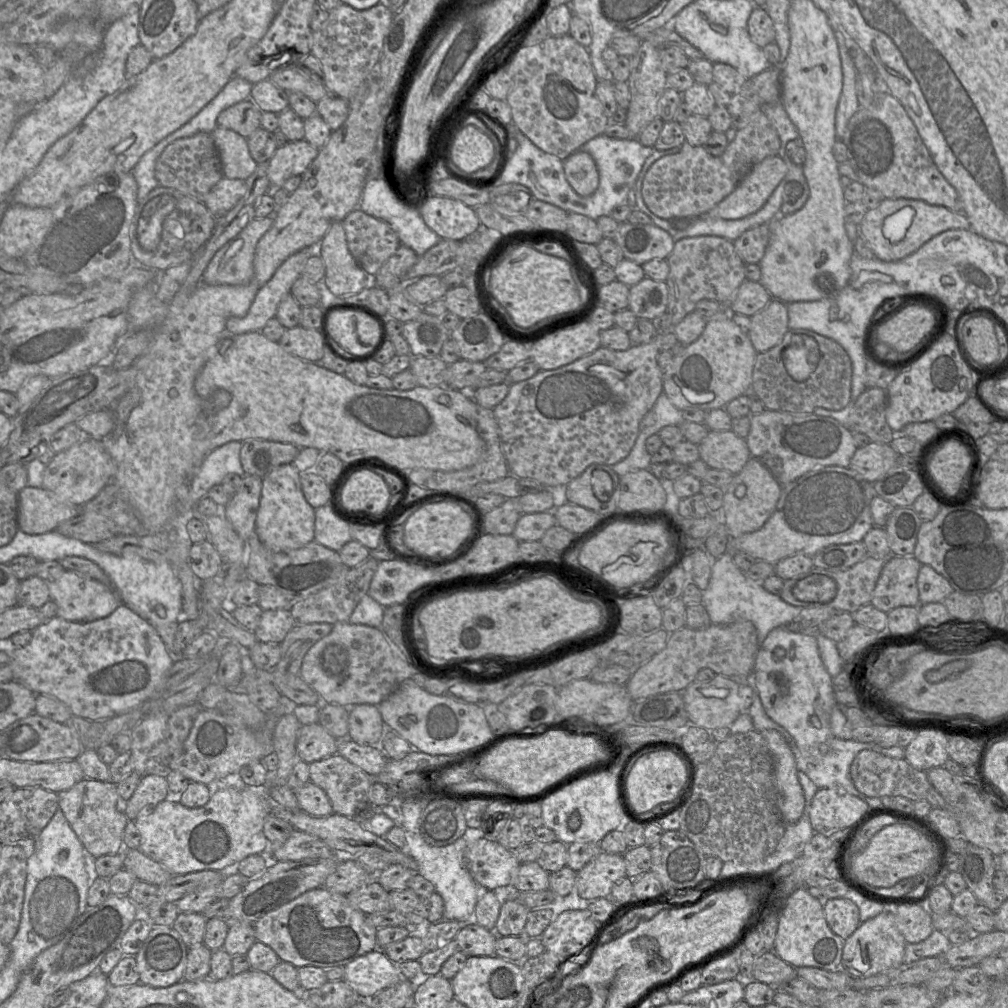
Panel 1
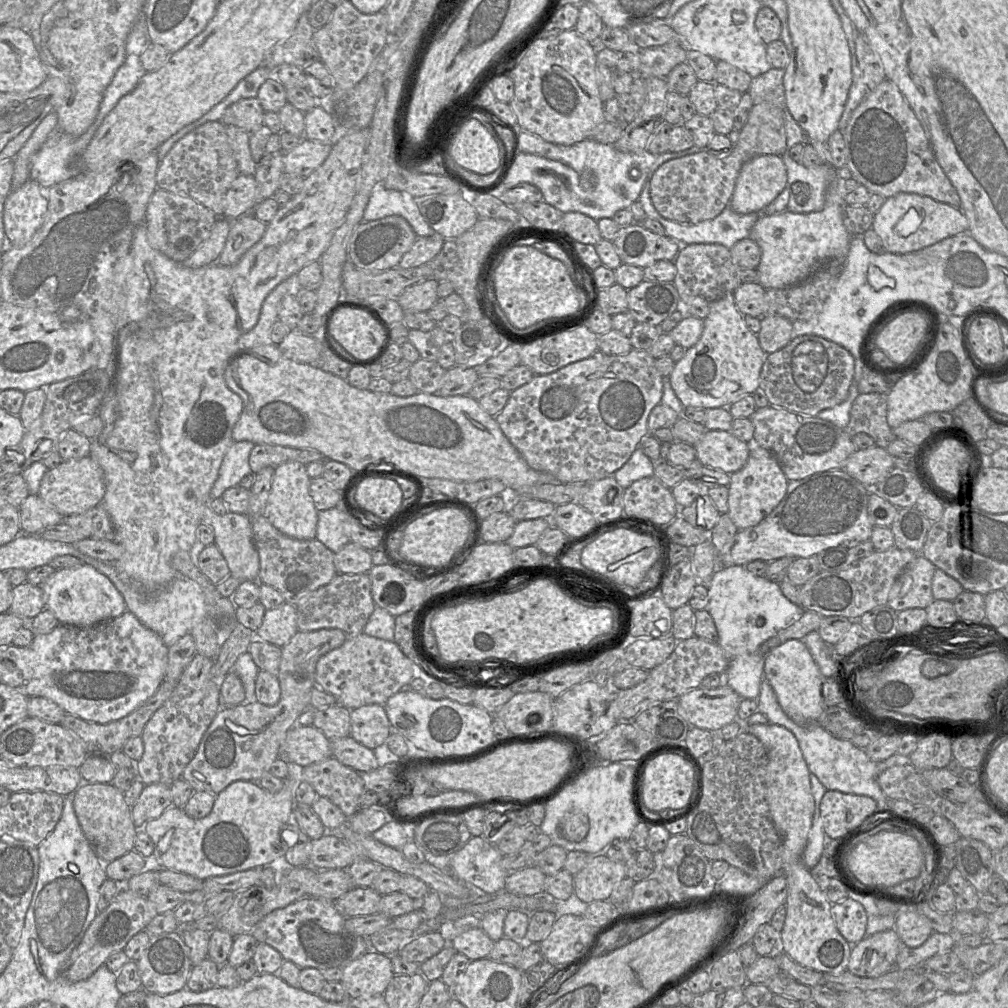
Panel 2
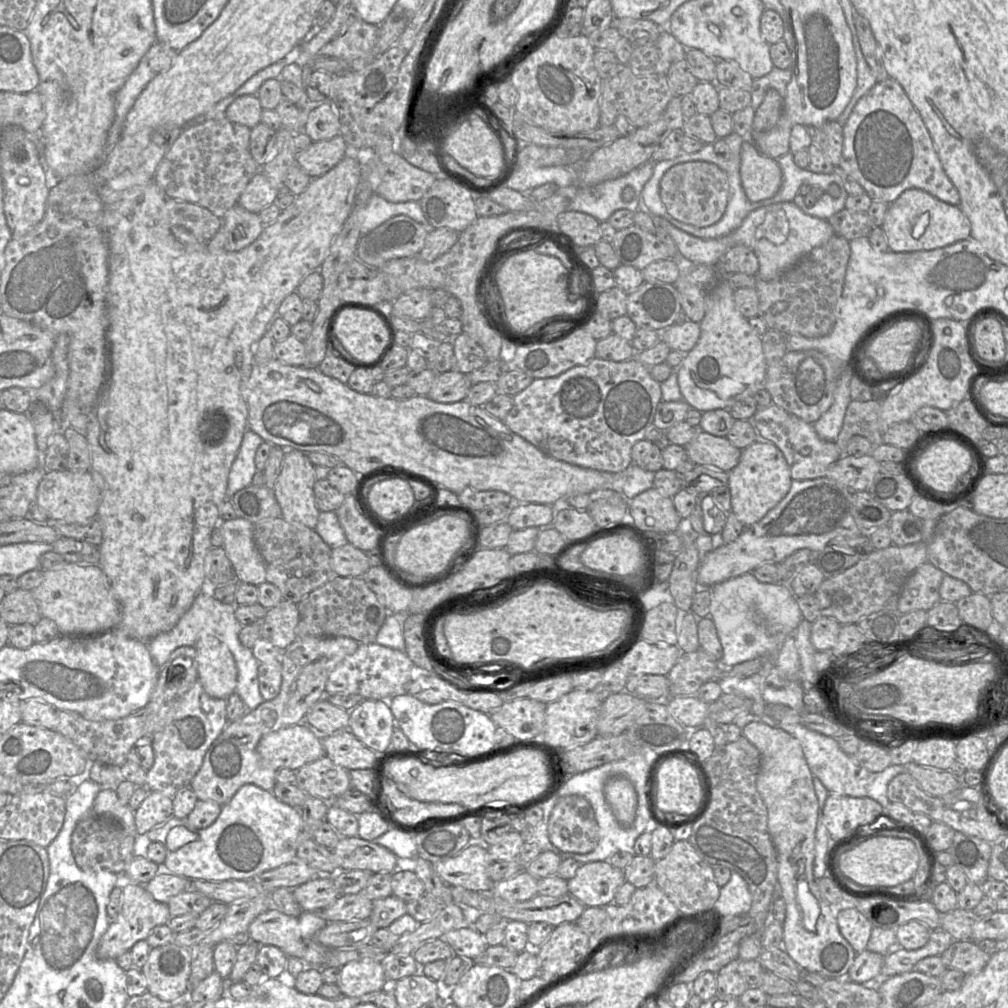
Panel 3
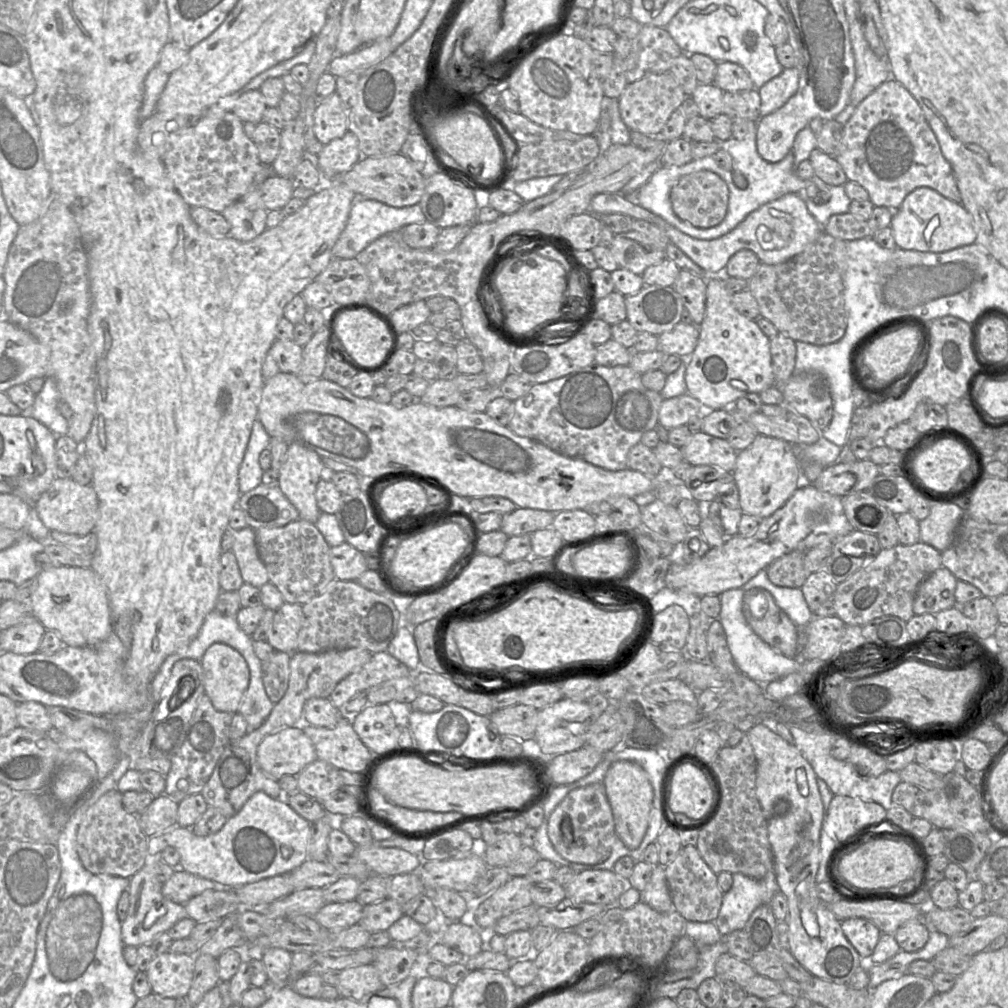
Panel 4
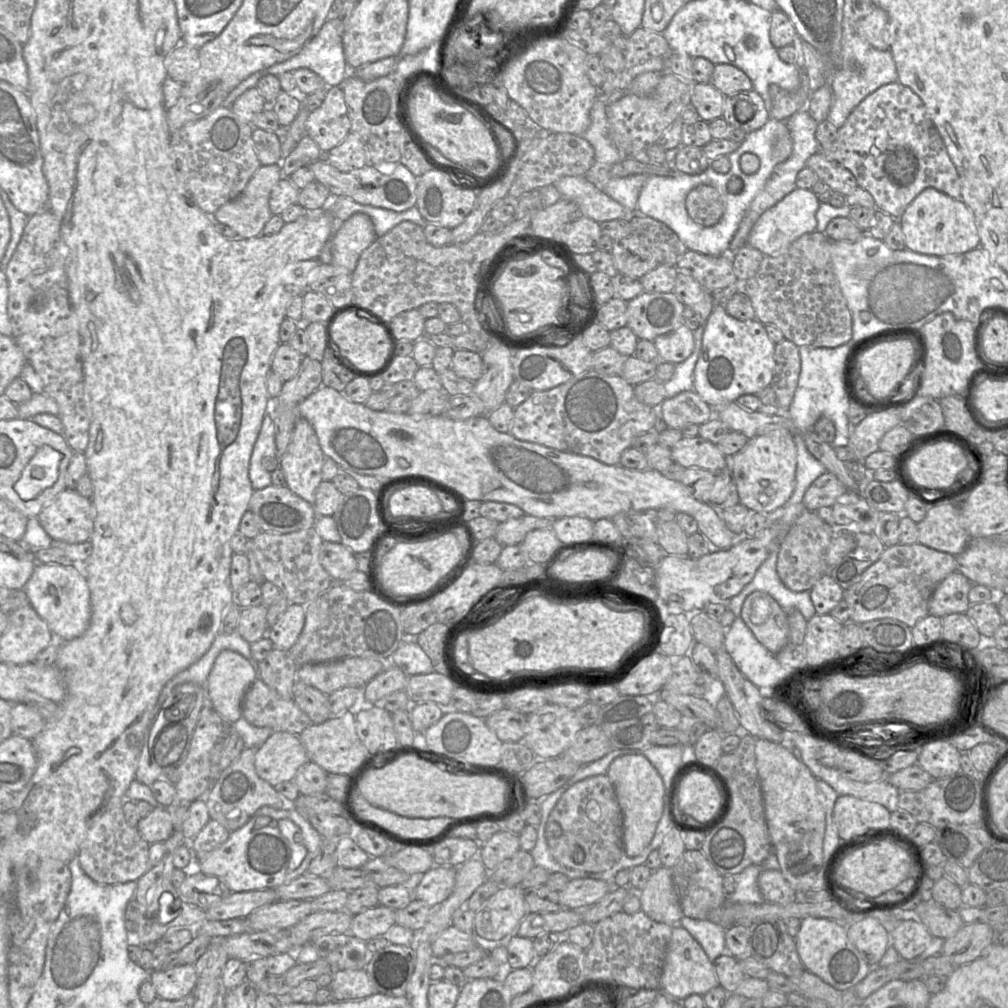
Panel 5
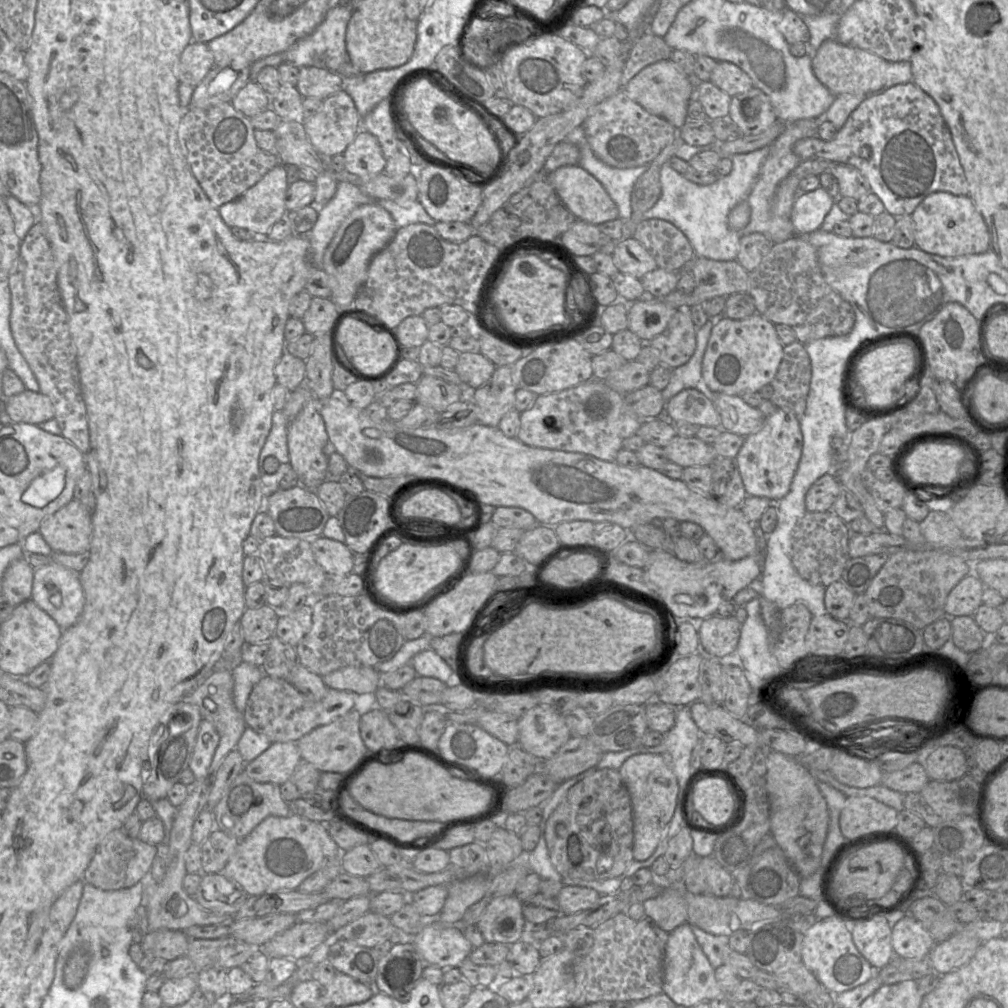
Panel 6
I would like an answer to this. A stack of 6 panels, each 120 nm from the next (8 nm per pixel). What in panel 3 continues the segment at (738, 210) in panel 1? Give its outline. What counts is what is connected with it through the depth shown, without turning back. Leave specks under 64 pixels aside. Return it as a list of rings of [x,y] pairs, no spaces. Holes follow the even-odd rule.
[[[746,139],[741,146],[740,175],[746,197],[751,202],[773,197],[783,181],[778,161],[761,154],[751,139]]]

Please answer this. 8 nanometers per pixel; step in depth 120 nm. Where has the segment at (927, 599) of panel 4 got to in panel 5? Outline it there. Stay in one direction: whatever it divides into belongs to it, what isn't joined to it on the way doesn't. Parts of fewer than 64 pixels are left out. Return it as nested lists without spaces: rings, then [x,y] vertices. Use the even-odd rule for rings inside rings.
[[[960,571],[950,573],[935,589],[928,602],[928,614],[940,618],[952,613],[965,613],[969,606],[968,593],[973,583]]]

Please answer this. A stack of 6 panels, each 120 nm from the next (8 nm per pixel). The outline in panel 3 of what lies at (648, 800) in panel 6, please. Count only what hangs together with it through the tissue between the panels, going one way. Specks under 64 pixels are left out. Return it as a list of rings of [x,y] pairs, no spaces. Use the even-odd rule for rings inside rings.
[[[623,776],[610,777],[604,794],[619,825],[624,829],[631,828],[638,806],[638,796],[632,782]]]

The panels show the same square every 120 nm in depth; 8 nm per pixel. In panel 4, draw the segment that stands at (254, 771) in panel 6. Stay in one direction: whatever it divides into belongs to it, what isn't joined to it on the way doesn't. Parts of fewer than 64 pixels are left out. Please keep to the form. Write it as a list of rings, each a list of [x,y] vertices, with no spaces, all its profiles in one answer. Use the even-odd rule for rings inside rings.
[[[302,723],[267,735],[259,744],[256,757],[261,770],[277,781],[284,775],[297,776],[318,759]]]

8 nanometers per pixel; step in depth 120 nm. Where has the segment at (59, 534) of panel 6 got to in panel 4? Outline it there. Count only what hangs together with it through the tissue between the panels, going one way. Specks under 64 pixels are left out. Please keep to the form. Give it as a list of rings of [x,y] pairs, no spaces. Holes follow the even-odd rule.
[[[56,478],[34,504],[50,531],[86,535],[93,531],[99,518],[99,500],[92,485],[81,485],[72,478]]]

